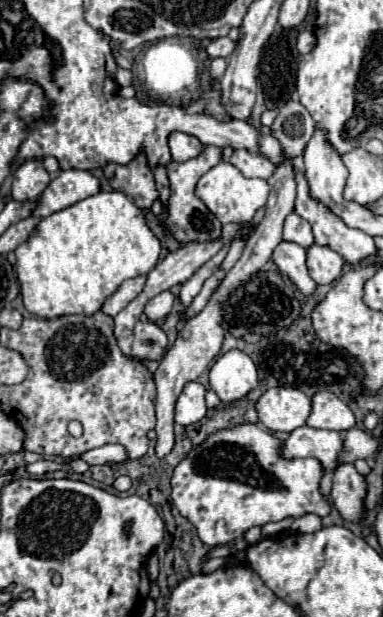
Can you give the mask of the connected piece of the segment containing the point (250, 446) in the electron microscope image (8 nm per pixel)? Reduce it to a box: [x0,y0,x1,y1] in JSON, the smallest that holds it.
[171,424,331,544]

